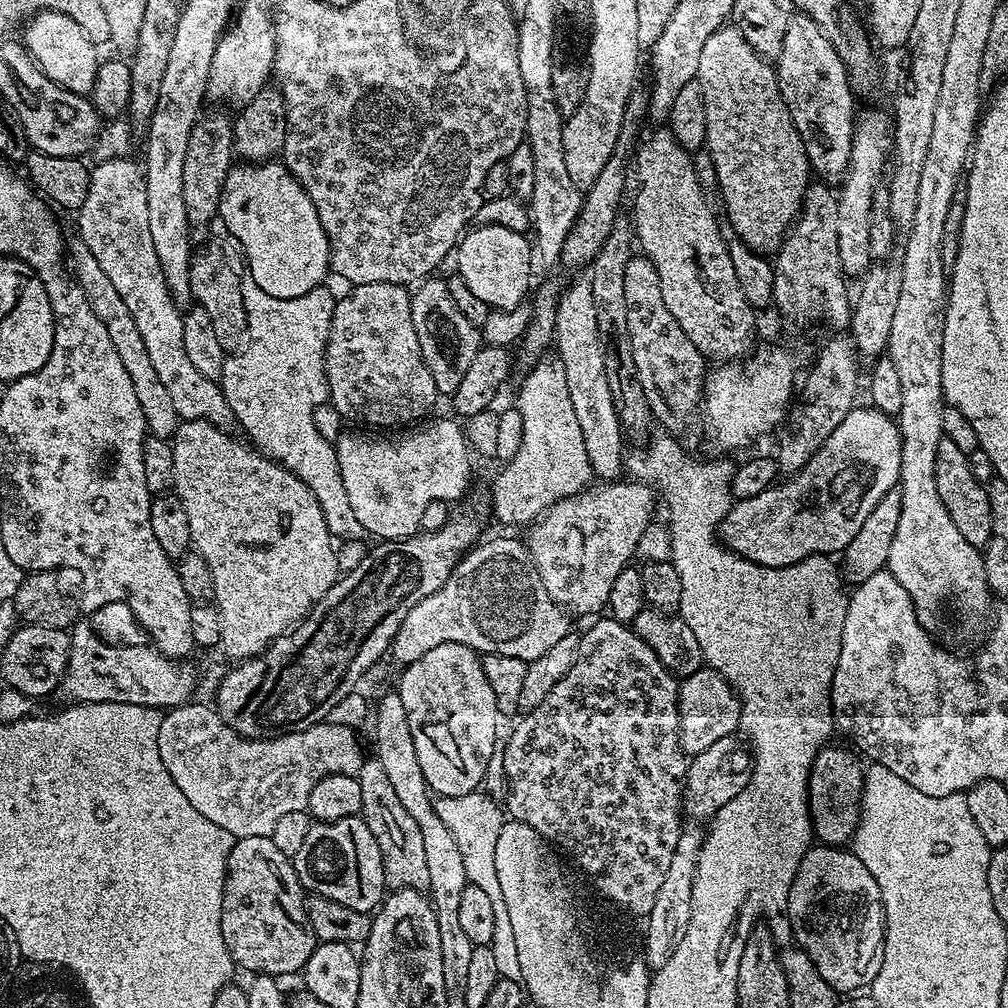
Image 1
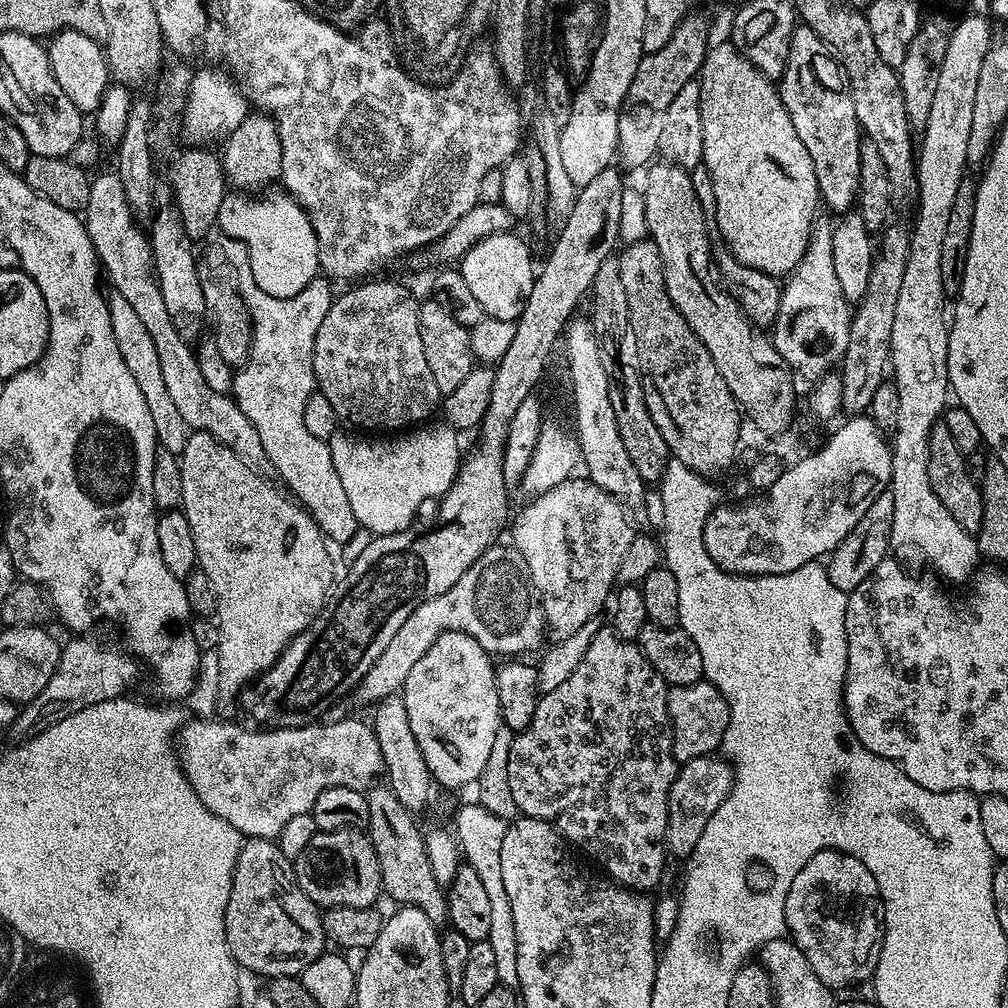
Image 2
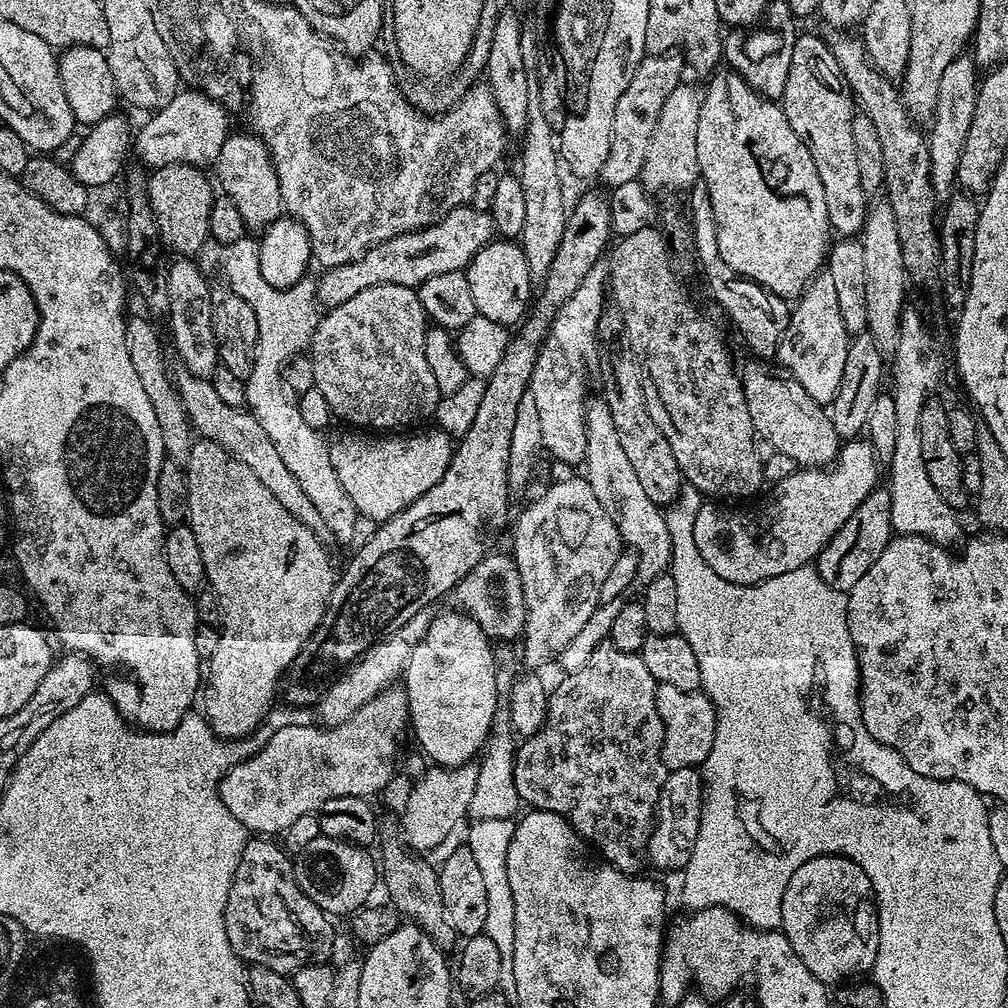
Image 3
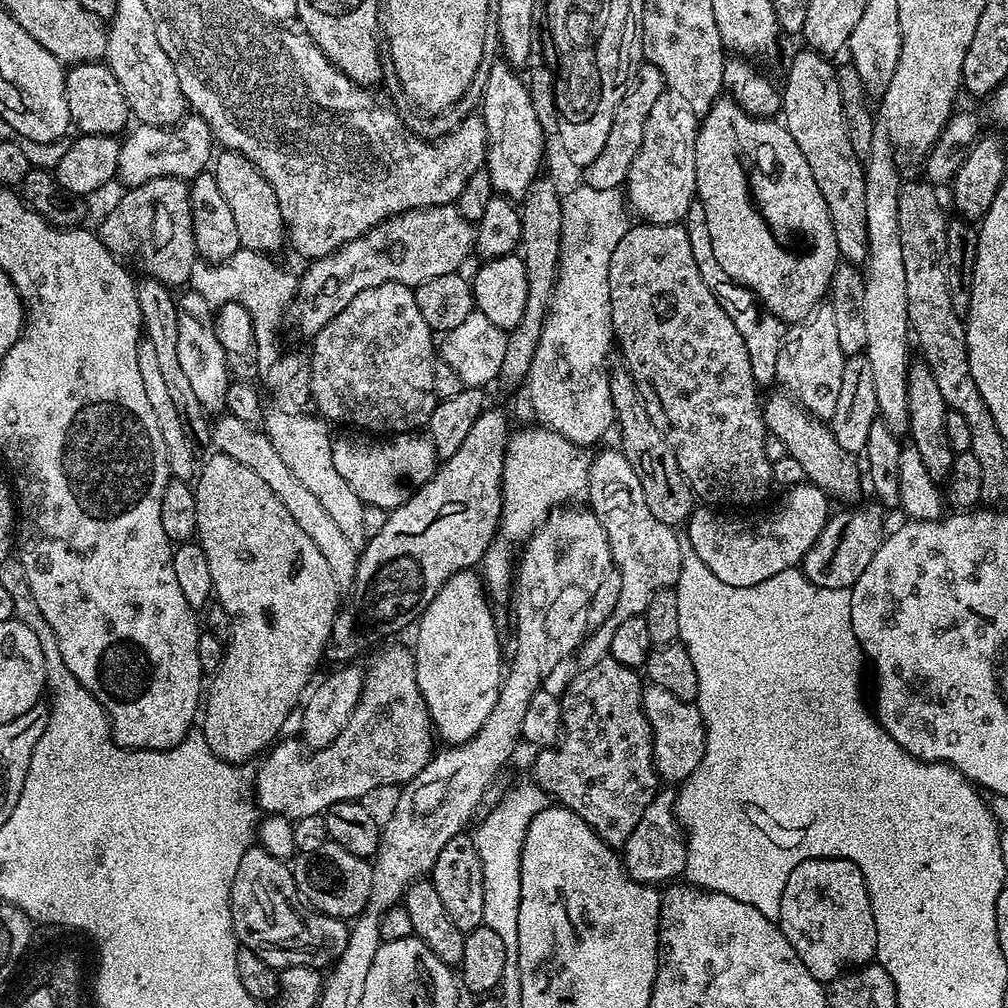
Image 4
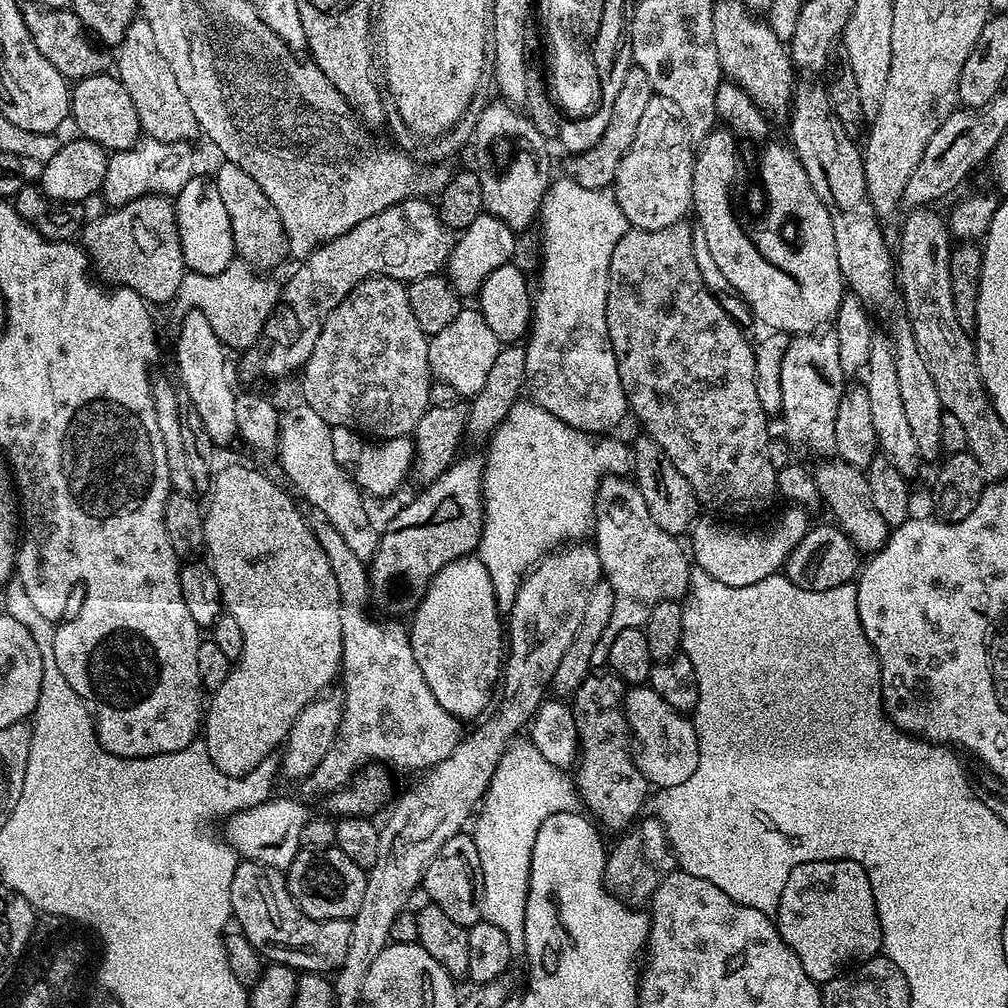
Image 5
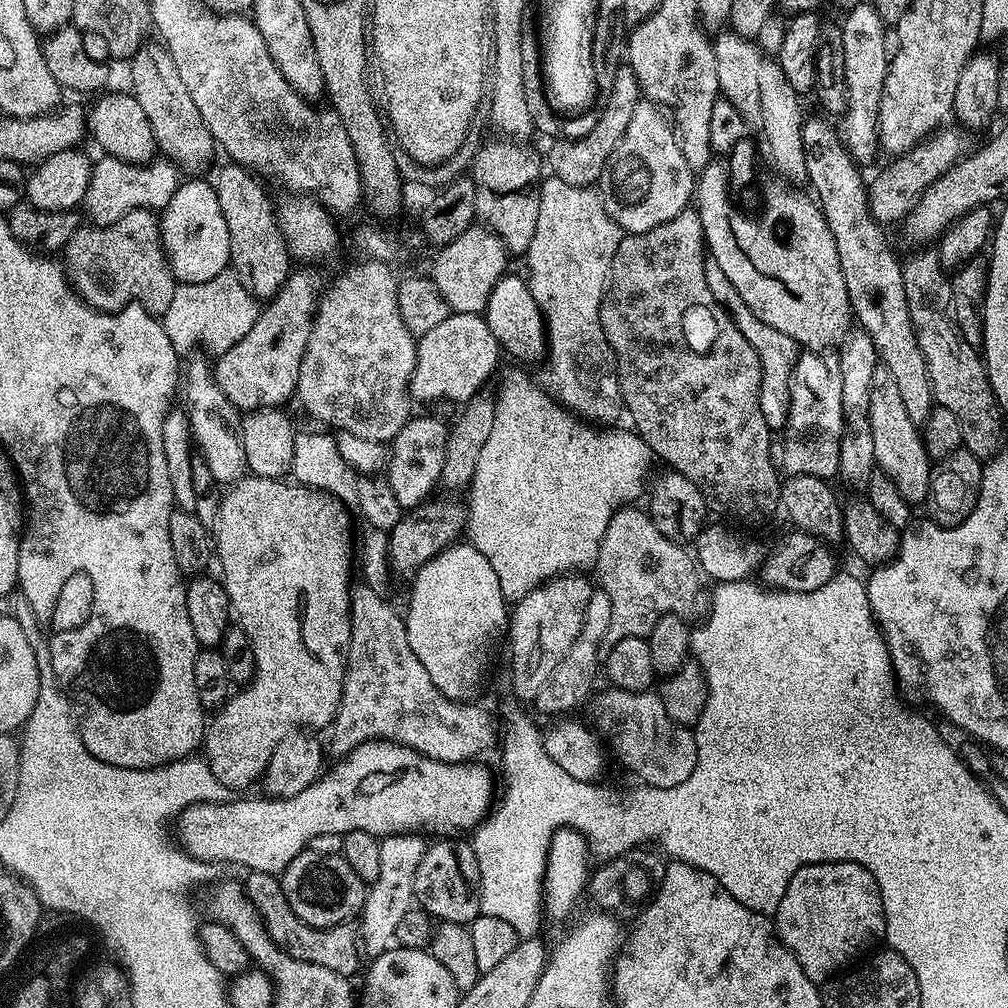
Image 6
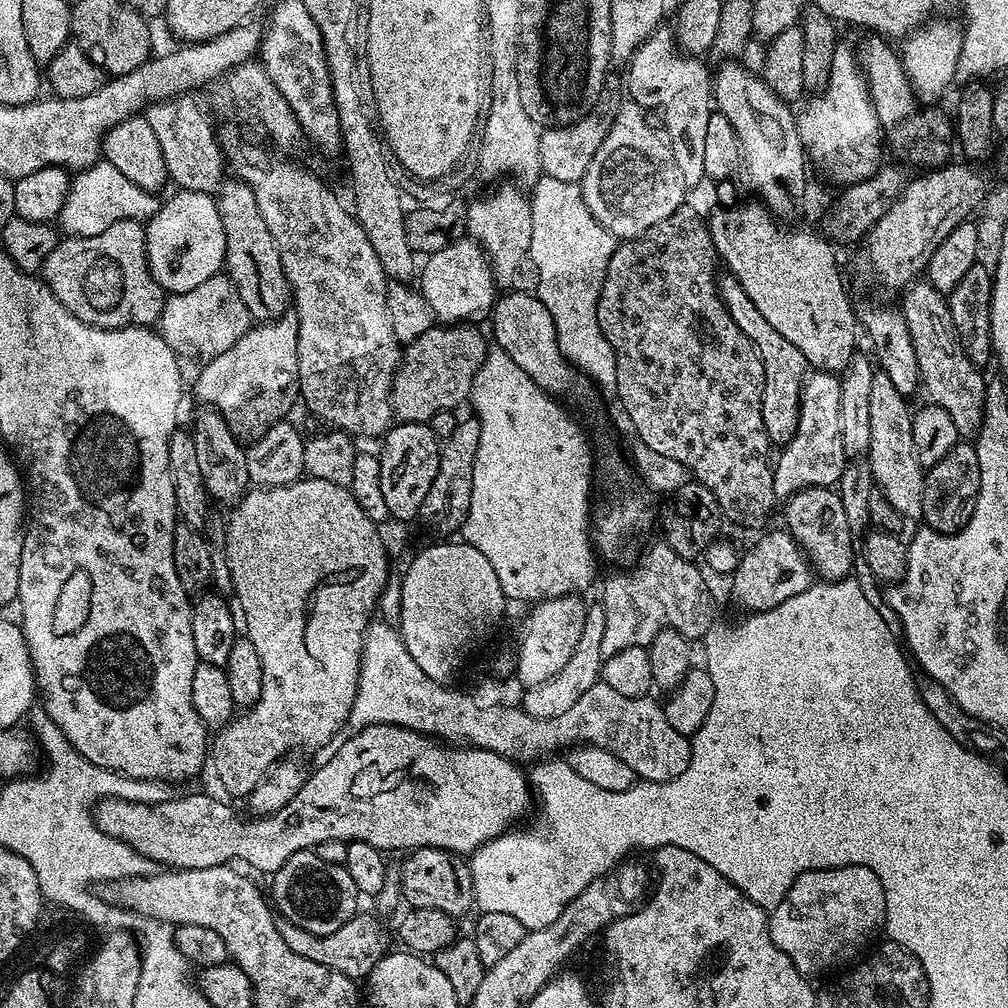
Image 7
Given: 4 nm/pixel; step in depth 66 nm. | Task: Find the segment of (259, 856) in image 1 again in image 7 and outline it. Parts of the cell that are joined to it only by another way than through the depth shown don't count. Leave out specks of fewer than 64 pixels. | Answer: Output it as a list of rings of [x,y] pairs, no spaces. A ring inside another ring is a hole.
[[[357,914],[348,919],[334,934],[315,936],[298,926],[284,922],[280,924],[282,938],[286,938],[286,944],[296,954],[302,954],[302,958],[310,958],[310,962],[318,962],[330,970],[338,970],[338,974],[346,974],[357,982],[363,981],[374,970],[374,966],[382,957],[388,955],[388,932],[372,916]]]

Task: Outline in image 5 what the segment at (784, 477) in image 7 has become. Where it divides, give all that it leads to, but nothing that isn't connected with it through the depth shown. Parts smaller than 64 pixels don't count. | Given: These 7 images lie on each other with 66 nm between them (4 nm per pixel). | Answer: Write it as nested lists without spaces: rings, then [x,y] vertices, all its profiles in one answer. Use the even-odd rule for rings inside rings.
[[[831,331],[819,334],[796,334],[791,337],[782,358],[783,439],[798,453],[809,452],[815,458],[835,453],[834,424],[839,400],[846,389],[846,373],[838,362],[838,338]]]

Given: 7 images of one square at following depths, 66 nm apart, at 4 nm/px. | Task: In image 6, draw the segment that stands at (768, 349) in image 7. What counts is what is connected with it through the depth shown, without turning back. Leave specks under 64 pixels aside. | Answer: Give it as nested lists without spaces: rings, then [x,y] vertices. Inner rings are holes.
[[[711,258],[705,259],[704,269],[706,270],[706,286],[710,286],[710,294],[714,294],[720,307],[731,316],[733,322],[736,323],[737,330],[743,334],[746,342],[750,342],[754,346],[760,359],[762,418],[766,418],[766,426],[769,430],[783,429],[788,422],[788,379],[792,373],[792,367],[796,364],[798,346],[794,342],[794,338],[786,338],[786,334],[766,326],[753,314],[750,306],[746,306],[746,302],[742,302],[742,298],[738,298],[738,290],[734,290],[734,286],[730,286],[730,278],[726,278],[726,274],[722,274],[722,266],[718,266],[718,262],[714,262]]]

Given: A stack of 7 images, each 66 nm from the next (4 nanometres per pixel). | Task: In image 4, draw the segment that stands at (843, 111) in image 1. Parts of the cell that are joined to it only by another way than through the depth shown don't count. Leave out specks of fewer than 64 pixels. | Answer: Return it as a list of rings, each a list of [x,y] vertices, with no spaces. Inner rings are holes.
[[[803,50],[788,64],[788,77],[782,83],[782,123],[788,133],[798,142],[798,150],[806,162],[810,162],[810,171],[822,198],[826,198],[826,210],[834,226],[834,238],[838,242],[841,257],[848,262],[864,262],[868,259],[868,235],[866,234],[866,186],[864,185],[865,165],[856,156],[847,137],[846,118],[843,117],[842,94],[839,90],[839,78],[833,61],[820,52]]]

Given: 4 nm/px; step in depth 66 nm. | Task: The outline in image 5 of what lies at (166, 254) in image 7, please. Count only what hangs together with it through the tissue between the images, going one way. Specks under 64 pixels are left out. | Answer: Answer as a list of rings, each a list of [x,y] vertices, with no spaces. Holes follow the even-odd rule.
[[[200,174],[193,175],[186,186],[182,186],[180,193],[174,198],[176,205],[176,221],[178,222],[178,238],[182,242],[182,258],[184,267],[189,272],[198,274],[222,274],[226,266],[234,258],[234,238],[231,237],[231,226],[229,215],[226,212],[225,203],[218,194],[213,181]]]

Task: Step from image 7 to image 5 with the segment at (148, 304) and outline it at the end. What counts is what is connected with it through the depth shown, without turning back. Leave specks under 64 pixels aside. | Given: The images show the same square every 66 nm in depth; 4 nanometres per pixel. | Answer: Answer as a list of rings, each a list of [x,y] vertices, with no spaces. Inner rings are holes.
[[[169,197],[134,198],[134,202],[108,210],[105,216],[93,220],[91,217],[84,225],[82,247],[101,281],[134,290],[152,306],[175,301],[186,269],[178,238],[176,205]]]

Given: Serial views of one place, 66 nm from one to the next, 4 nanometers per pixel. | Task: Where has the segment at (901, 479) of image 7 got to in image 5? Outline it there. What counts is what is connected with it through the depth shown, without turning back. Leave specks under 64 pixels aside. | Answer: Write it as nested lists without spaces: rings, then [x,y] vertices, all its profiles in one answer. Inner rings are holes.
[[[873,335],[870,358],[863,376],[862,385],[869,394],[871,421],[874,422],[874,433],[877,434],[879,451],[886,458],[890,458],[894,466],[898,466],[903,476],[915,477],[915,472],[922,467],[922,461],[918,454],[918,446],[914,443],[914,434],[910,434],[910,425],[902,407],[902,394],[898,387],[898,373],[894,367],[892,342],[887,335]]]

